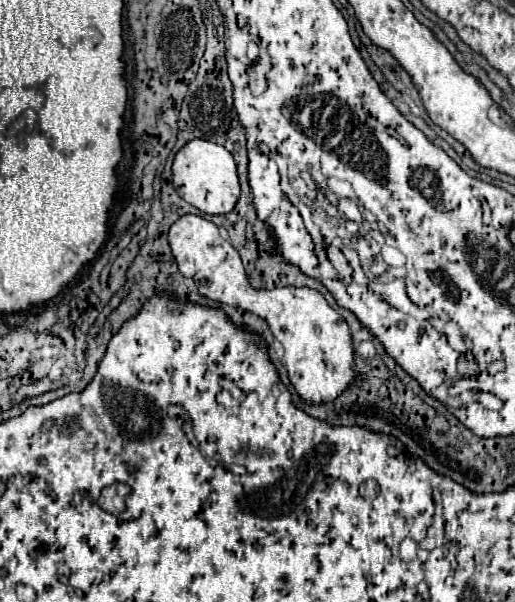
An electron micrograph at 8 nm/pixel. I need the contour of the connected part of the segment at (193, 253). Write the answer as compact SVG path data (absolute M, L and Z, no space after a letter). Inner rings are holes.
M187 214L175 221L169 231L169 245L181 275L191 277L201 295L220 304L243 307L267 321L271 333L285 349L281 363L289 373L289 381L305 403L331 403L361 379L353 363L349 325L317 289L253 289L247 281L239 253L221 237L214 223L199 215Z

